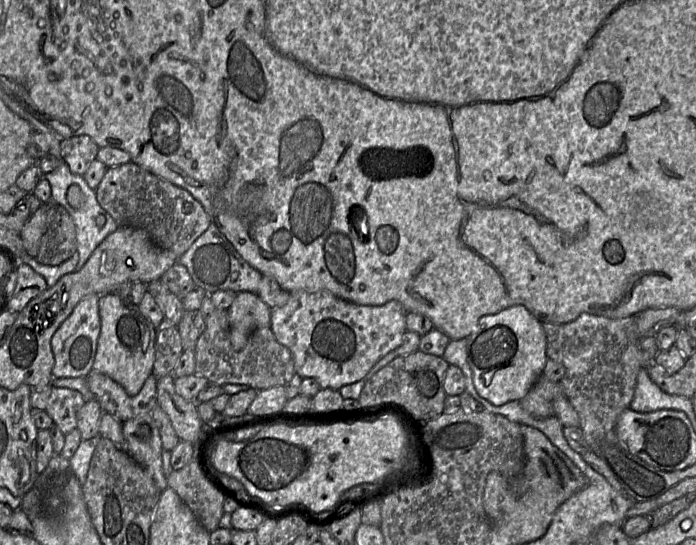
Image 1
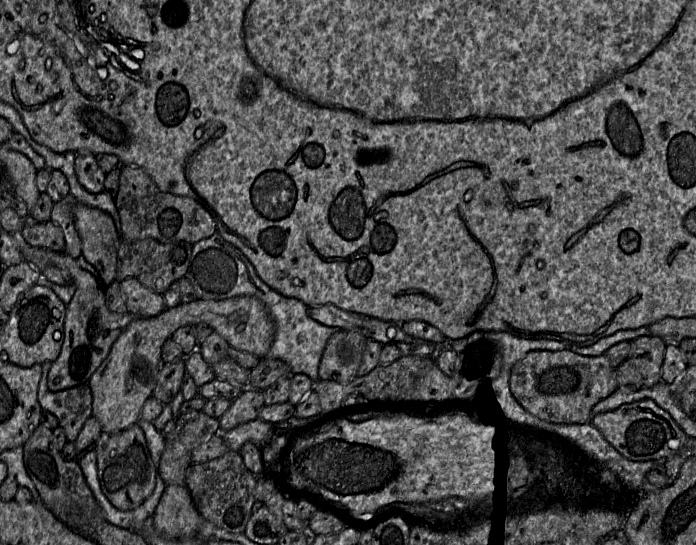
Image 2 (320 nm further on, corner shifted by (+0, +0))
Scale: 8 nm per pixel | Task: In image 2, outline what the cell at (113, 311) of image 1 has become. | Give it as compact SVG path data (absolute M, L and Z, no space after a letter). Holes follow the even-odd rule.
M236 296L224 300L196 300L181 303L173 308L166 308L155 317L138 317L133 320L116 340L108 358L92 374L87 382L92 390L95 417L103 432L118 432L137 423L145 401L153 397L157 376L164 362L161 357L162 346L174 332L185 325L206 323L210 325L231 347L264 358L269 352L275 338L276 325L264 303L254 296Z

